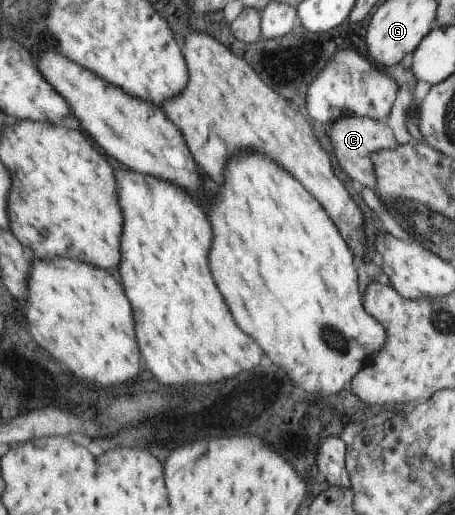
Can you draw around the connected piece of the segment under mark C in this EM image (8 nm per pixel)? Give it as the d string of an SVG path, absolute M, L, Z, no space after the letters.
M345 115L336 118L326 129L330 138L333 154L341 170L346 176L362 188L372 188L375 174L372 169L371 154L376 150L391 149L398 145L393 138L393 132L385 122L376 121L369 117Z

